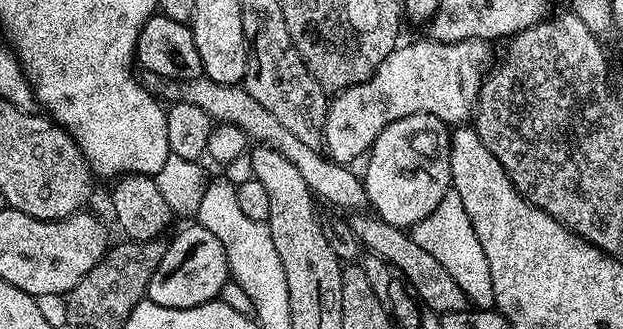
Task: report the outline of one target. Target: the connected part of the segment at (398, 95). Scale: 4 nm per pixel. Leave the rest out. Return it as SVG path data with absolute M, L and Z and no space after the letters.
M414 41L411 45L399 44L386 56L384 63L376 67L376 71L362 83L342 90L329 102L326 111L326 122L322 132L325 152L329 160L349 166L358 156L369 150L374 140L396 119L404 119L417 113L431 113L445 121L447 126L458 127L471 120L474 106L478 103L478 92L482 86L482 78L491 64L491 46L484 41Z

